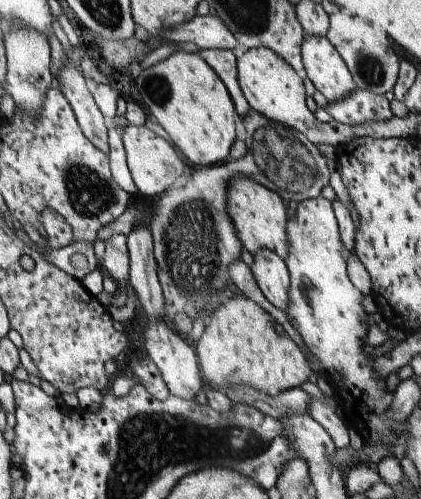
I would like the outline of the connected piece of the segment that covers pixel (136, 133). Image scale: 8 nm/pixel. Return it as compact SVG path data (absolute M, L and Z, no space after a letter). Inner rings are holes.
M127 125L122 134L123 146L126 154L127 166L129 167L132 179L137 190L143 196L162 195L163 192L179 180L179 176L185 170L183 160L179 158L177 150L165 140L165 138L151 132L146 125Z

